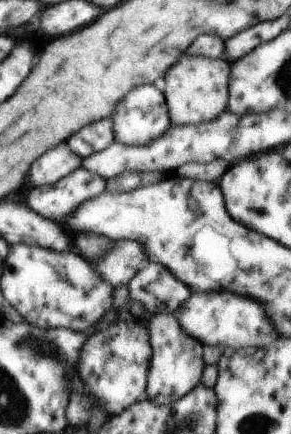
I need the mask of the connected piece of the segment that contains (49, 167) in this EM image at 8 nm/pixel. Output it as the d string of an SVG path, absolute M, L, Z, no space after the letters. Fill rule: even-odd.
M61 143L61 147L53 147L53 151L47 151L37 159L37 163L33 163L33 171L29 171L31 188L53 185L79 168L80 161L81 157L69 151L65 143Z

